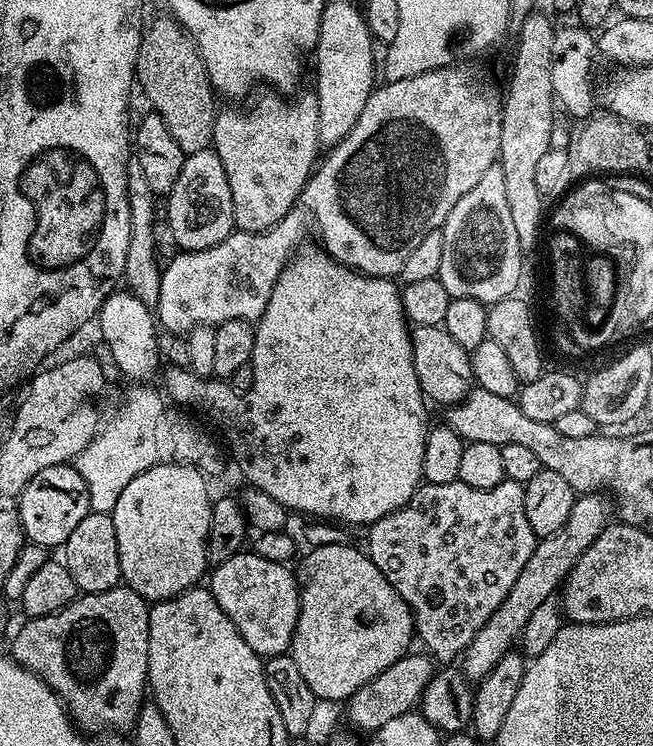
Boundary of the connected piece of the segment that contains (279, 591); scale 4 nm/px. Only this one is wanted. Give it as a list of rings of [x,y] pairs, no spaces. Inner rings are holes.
[[[241,550],[228,560],[219,561],[211,569],[210,591],[222,606],[226,618],[238,626],[238,634],[246,638],[246,646],[261,658],[280,658],[289,651],[300,617],[298,576],[288,564],[270,562],[255,550]]]

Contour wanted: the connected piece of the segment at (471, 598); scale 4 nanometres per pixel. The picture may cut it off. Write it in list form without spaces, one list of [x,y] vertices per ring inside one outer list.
[[[505,478],[501,484],[494,486],[490,490],[478,490],[474,486],[466,486],[466,482],[462,482],[461,480],[442,482],[441,484],[421,483],[416,493],[410,498],[410,502],[406,502],[406,506],[402,506],[398,510],[391,512],[386,518],[374,522],[367,529],[367,532],[367,554],[374,562],[374,566],[378,566],[378,570],[382,570],[382,574],[390,582],[390,586],[394,586],[396,593],[408,603],[408,608],[412,612],[414,632],[418,637],[419,643],[421,640],[421,642],[425,644],[423,647],[427,649],[437,661],[448,660],[444,662],[452,662],[455,656],[457,659],[457,657],[467,650],[470,642],[474,638],[474,634],[478,634],[478,630],[482,630],[484,623],[498,610],[500,603],[506,598],[510,586],[514,586],[518,574],[522,574],[522,566],[526,566],[530,554],[536,549],[538,543],[538,537],[534,534],[534,530],[530,530],[530,522],[526,522],[524,485],[507,478]]]

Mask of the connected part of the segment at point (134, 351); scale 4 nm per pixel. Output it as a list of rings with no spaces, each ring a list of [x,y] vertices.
[[[123,290],[113,291],[112,295],[104,299],[103,306],[98,313],[98,325],[100,332],[104,335],[104,344],[108,347],[108,352],[112,355],[112,360],[116,363],[116,368],[124,376],[129,376],[132,382],[148,382],[156,371],[159,373],[160,368],[160,340],[156,337],[158,333],[158,320],[149,310],[147,305],[141,302],[131,291]]]

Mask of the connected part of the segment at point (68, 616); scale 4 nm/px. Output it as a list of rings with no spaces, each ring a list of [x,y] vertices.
[[[117,586],[106,590],[105,592],[89,592],[87,594],[77,595],[76,599],[68,605],[67,608],[60,612],[55,612],[49,616],[33,616],[25,619],[24,625],[20,628],[20,633],[12,640],[12,649],[10,655],[12,659],[22,665],[24,668],[29,668],[34,674],[38,674],[41,678],[56,691],[56,695],[64,701],[69,716],[73,721],[81,722],[80,720],[101,720],[104,724],[128,724],[135,725],[138,714],[140,713],[141,704],[146,700],[146,685],[148,682],[148,647],[150,646],[150,618],[148,613],[149,605],[144,597],[137,594],[133,588],[127,586]]]

